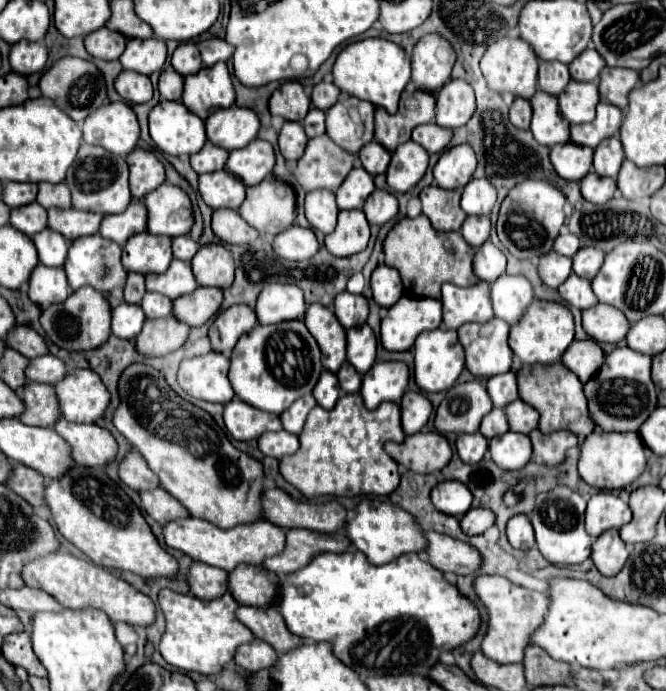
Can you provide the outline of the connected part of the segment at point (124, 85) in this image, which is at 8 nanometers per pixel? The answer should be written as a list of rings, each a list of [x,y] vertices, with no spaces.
[[[128,70],[120,72],[114,86],[116,92],[122,96],[122,100],[128,104],[142,104],[152,98],[152,84],[150,78],[144,74],[136,74]]]

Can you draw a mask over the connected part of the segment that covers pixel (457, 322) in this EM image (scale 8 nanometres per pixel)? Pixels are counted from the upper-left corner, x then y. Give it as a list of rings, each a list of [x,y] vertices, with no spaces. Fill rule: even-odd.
[[[480,282],[472,288],[456,288],[454,284],[444,284],[442,308],[444,324],[454,330],[466,322],[488,322],[494,318],[490,304],[490,284]]]

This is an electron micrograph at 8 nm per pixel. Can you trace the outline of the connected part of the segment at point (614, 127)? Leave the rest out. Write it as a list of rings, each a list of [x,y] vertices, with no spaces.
[[[602,100],[596,108],[596,118],[592,122],[570,126],[570,140],[580,146],[596,148],[604,138],[618,136],[622,120],[624,120],[622,110]]]

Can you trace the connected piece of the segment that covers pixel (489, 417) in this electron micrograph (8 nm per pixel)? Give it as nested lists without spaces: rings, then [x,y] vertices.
[[[494,408],[492,412],[488,412],[488,414],[482,418],[480,434],[484,434],[488,440],[492,440],[494,436],[502,436],[504,432],[508,432],[508,420],[506,420],[504,410]]]

